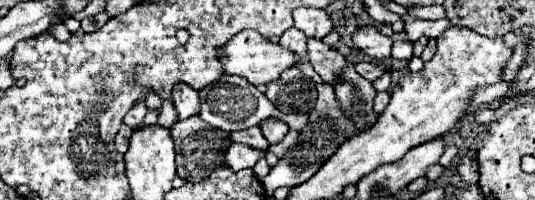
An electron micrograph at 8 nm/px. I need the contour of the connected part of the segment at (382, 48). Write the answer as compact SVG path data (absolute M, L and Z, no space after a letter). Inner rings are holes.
M362 26L362 28L358 28L358 30L354 32L354 36L352 36L352 42L354 42L354 46L356 46L360 52L364 52L364 54L376 58L376 60L390 58L392 40L390 40L388 36L384 36L384 34L380 34L380 30L376 30L376 28L372 28L372 26Z

